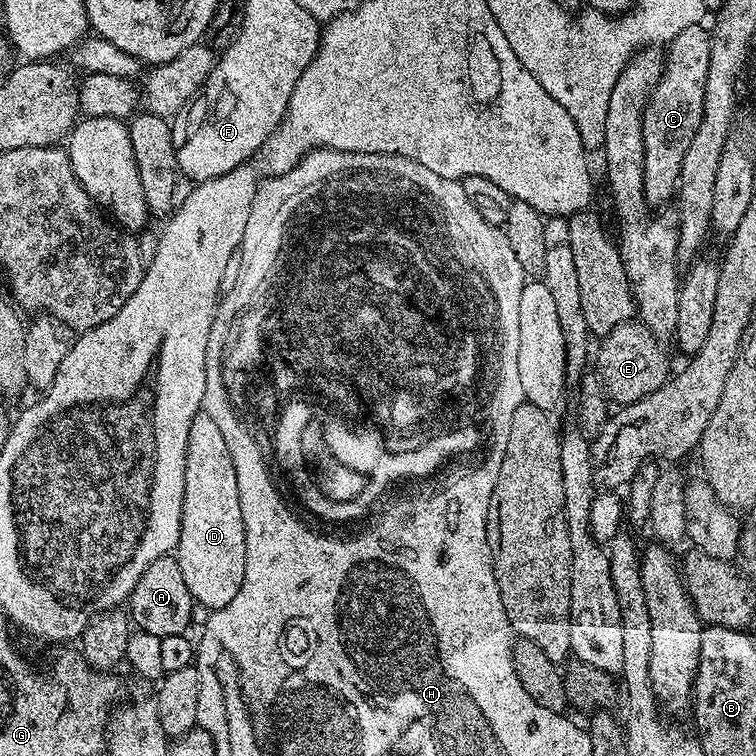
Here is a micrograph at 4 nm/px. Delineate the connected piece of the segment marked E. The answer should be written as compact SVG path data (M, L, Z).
M635 319L614 326L614 330L610 330L610 334L606 334L599 344L600 353L597 356L595 353L594 364L600 367L598 372L609 401L617 405L633 404L646 398L670 378L665 345L652 336L647 326Z

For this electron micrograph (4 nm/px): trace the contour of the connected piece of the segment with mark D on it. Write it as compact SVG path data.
M206 415L194 418L190 426L190 442L186 458L186 490L182 500L182 526L180 540L174 553L178 570L186 581L193 601L207 610L226 606L238 594L238 586L244 581L246 570L246 538L242 526L242 506L238 506L238 478L234 474L234 462L230 462L230 450L226 450L226 438L218 430L215 422Z

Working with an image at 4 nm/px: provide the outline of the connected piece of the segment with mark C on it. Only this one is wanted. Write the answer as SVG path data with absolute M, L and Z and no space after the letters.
M695 24L686 26L686 30L667 45L664 73L648 97L644 111L644 197L649 205L671 201L678 191L682 158L686 158L686 150L704 113L711 41L709 29L704 24Z

